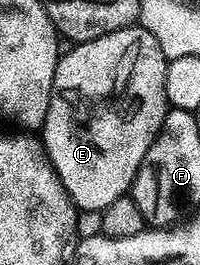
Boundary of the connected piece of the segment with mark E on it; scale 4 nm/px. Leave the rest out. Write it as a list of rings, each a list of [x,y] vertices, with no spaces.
[[[139,26],[114,30],[110,34],[102,34],[102,38],[94,38],[90,42],[72,44],[69,49],[69,52],[67,49],[61,55],[56,67],[52,97],[50,98],[50,110],[46,110],[46,118],[42,129],[42,143],[44,151],[48,153],[48,161],[54,166],[54,170],[58,174],[62,186],[67,190],[72,203],[76,205],[77,209],[84,211],[85,208],[88,212],[99,214],[103,212],[106,206],[110,206],[110,202],[114,202],[131,189],[134,178],[146,158],[146,150],[150,150],[154,138],[162,130],[162,122],[166,118],[170,107],[166,98],[166,70],[168,69],[169,60],[162,54],[162,49],[158,47],[154,34],[150,34],[145,28]]]

